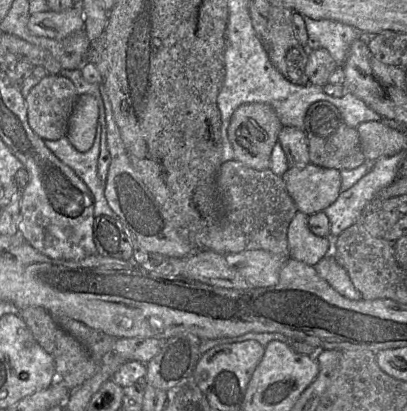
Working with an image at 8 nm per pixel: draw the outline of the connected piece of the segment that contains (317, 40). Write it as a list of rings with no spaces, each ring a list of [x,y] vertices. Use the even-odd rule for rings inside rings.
[[[304,17],[308,34],[305,48],[308,51],[326,49],[337,63],[342,67],[350,45],[360,38],[368,38],[357,29],[333,20],[316,20]]]

